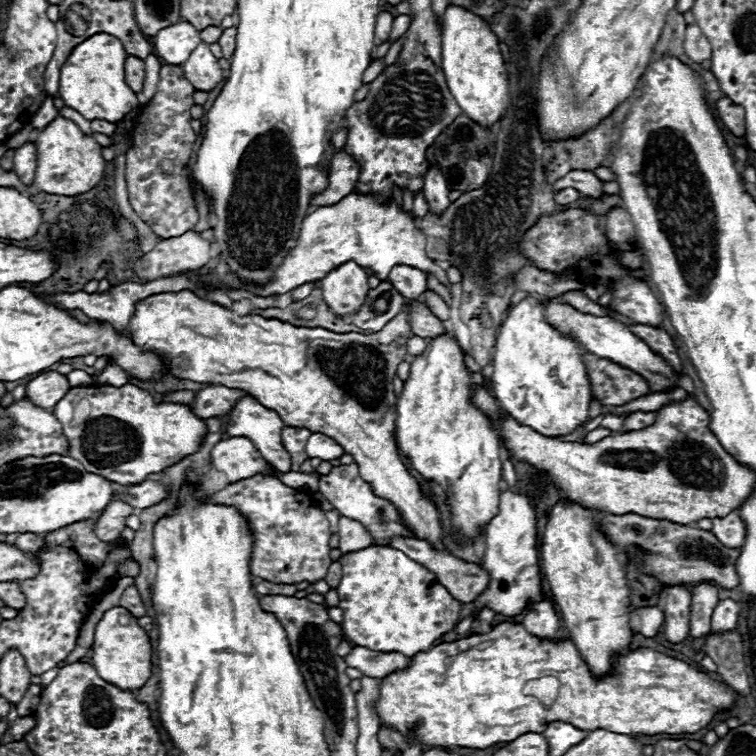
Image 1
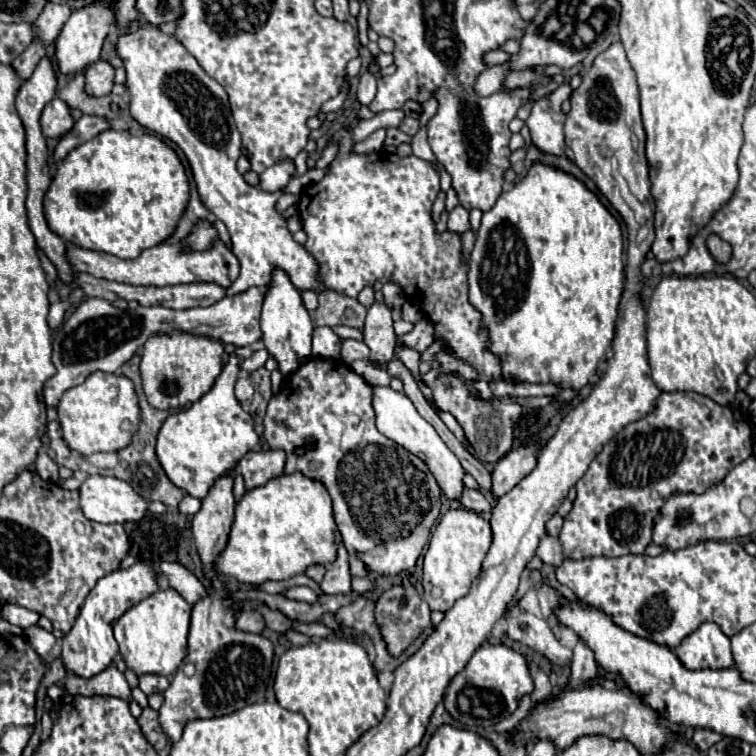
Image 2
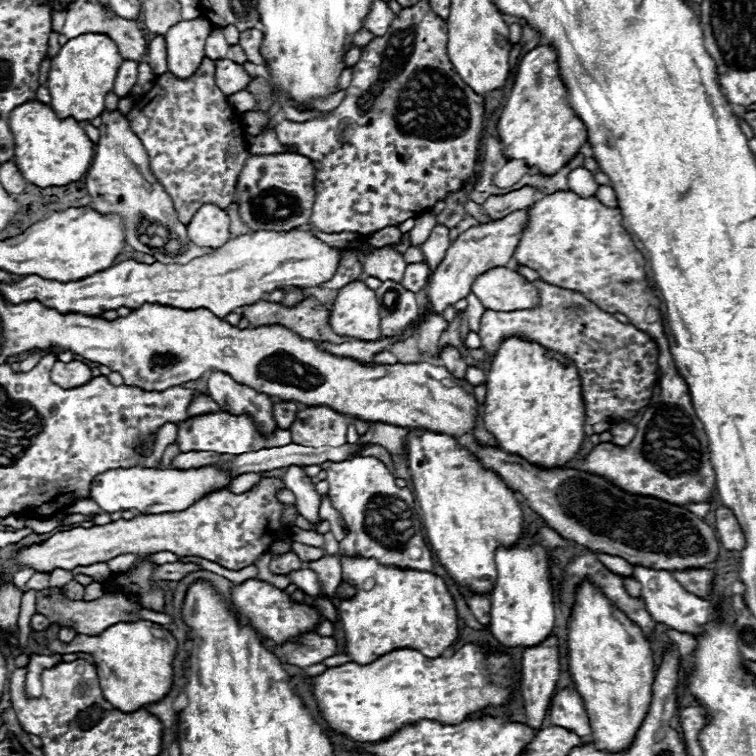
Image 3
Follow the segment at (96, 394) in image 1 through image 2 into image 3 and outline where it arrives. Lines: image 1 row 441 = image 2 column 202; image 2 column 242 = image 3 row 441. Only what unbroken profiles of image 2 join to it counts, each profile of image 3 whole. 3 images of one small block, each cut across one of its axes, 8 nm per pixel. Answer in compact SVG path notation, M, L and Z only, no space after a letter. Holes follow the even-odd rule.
M218 410L218 412L202 414L202 416L196 416L196 418L190 418L190 420L182 422L182 424L178 424L178 438L176 438L176 442L178 442L180 452L204 450L204 452L238 456L238 454L244 454L244 452L250 452L250 450L260 450L260 448L270 448L270 446L286 446L292 440L290 440L290 430L276 428L274 432L264 436L256 428L252 416L248 416L248 414L236 416L236 414Z

